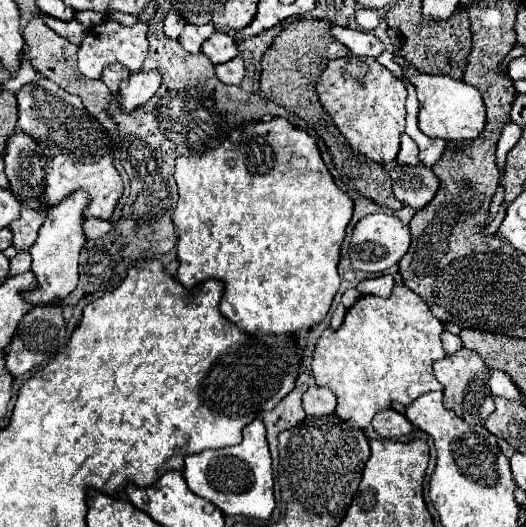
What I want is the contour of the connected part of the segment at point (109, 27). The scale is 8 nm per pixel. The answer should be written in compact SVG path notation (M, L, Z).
M103 21L101 25L93 27L87 37L83 39L81 47L79 47L79 59L77 59L77 65L79 65L79 71L89 77L89 79L99 79L103 69L107 65L111 65L113 61L119 61L121 65L125 65L131 73L137 73L141 71L141 65L147 57L147 23L139 21L137 25L133 27L125 27L125 25L119 25L117 21Z

